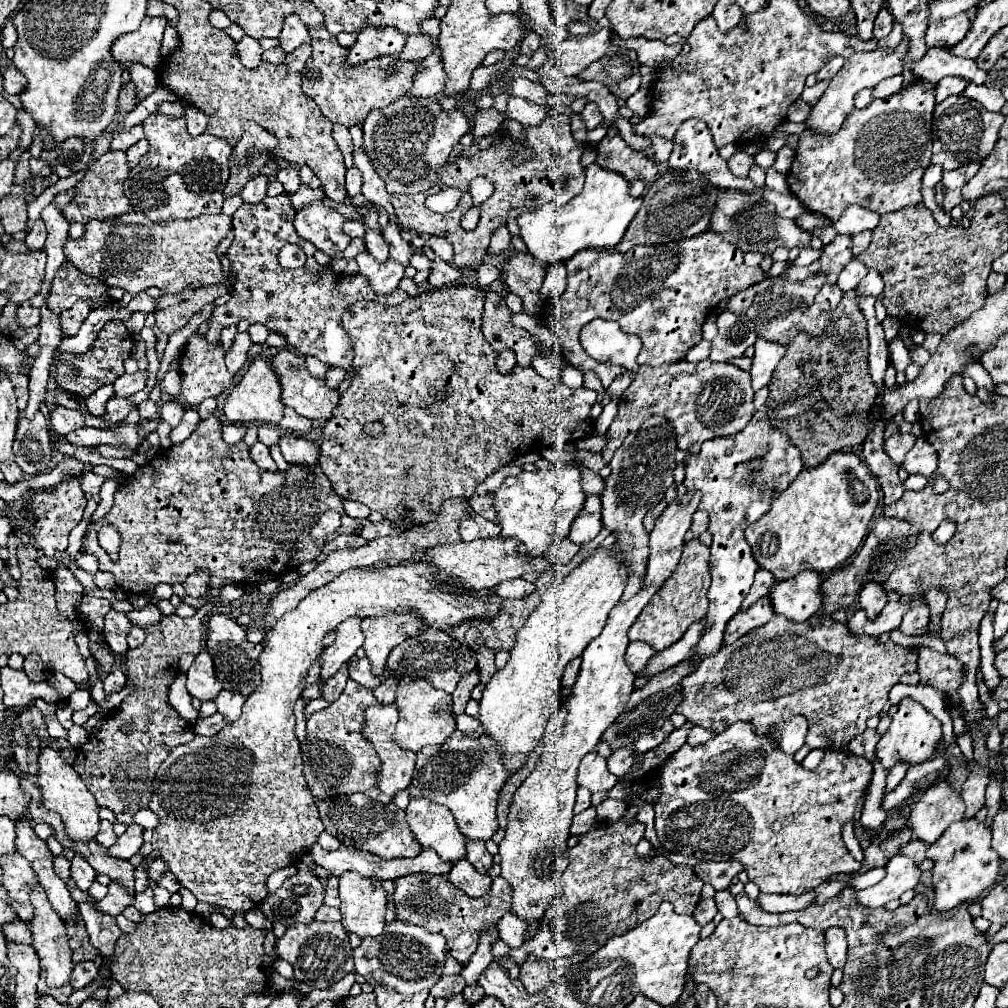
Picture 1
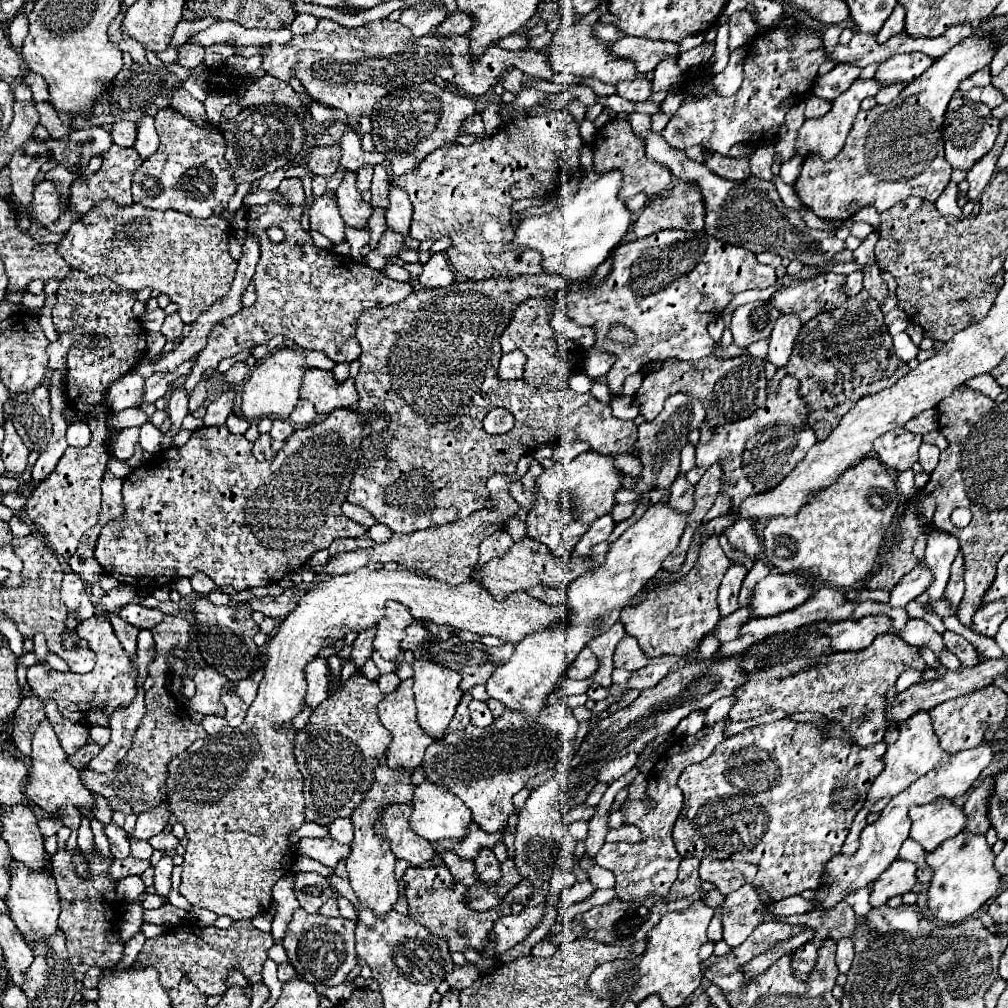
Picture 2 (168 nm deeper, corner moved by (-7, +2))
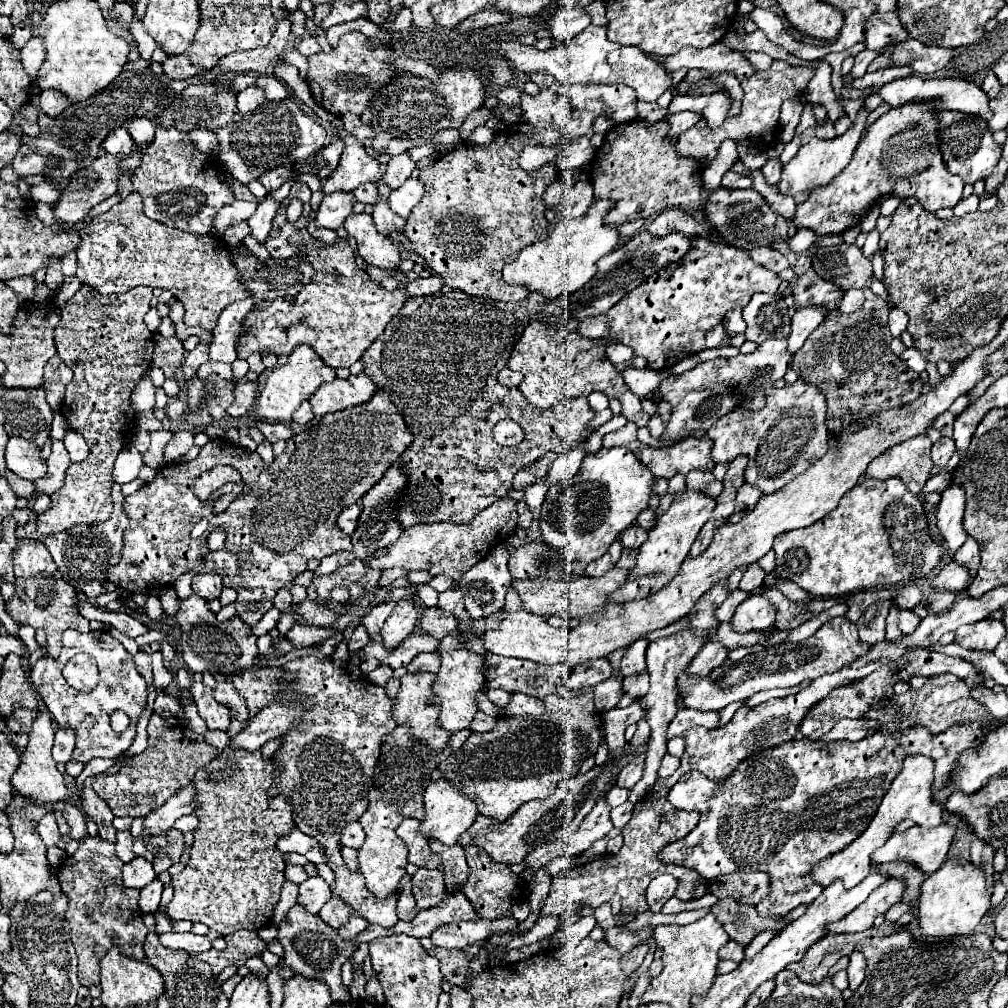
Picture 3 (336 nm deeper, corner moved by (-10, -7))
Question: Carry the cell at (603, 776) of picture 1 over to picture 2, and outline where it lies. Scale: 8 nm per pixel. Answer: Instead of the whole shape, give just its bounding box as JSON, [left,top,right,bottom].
[599,755,637,785]

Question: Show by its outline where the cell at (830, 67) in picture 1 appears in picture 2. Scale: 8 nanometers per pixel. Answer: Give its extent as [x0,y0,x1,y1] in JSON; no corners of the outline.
[813,63,861,101]

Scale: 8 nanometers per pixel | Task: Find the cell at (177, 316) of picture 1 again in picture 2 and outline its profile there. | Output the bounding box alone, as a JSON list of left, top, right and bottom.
[161,313,183,341]

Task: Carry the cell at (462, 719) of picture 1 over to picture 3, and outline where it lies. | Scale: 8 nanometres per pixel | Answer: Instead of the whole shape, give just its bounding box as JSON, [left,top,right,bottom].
[470,712,496,734]

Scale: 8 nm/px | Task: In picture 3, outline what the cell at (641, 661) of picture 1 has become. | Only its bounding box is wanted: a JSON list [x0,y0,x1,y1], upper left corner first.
[620,638,648,676]

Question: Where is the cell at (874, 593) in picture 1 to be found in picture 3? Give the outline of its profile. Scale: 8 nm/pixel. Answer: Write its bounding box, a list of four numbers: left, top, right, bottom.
[930,562,968,592]

